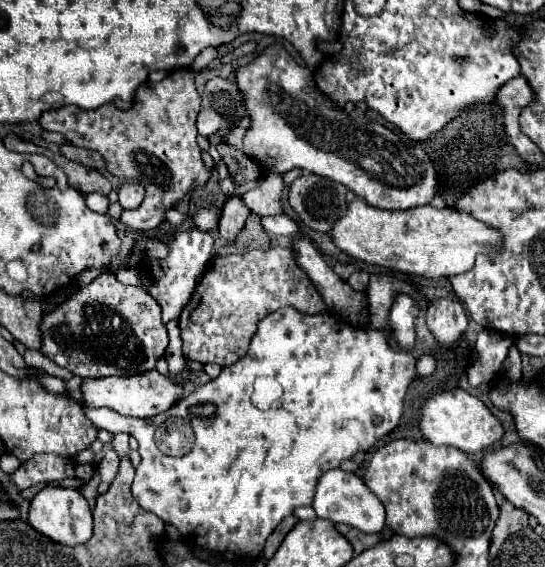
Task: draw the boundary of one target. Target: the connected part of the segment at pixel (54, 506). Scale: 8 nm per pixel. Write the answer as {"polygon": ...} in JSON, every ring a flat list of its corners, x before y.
{"polygon":[[43,488,29,506,27,522,35,526,37,532,61,546,85,544,93,534,93,518,87,500,75,488]]}

